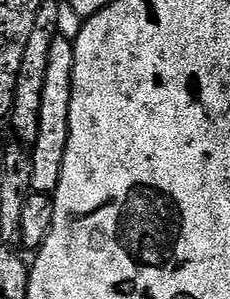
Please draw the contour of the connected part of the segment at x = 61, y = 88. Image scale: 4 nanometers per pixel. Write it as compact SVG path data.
M56 36L49 56L49 72L45 76L45 96L41 108L41 132L33 147L33 180L31 189L37 194L54 195L65 164L65 148L69 144L69 104L71 73L75 63L75 47L70 37Z

